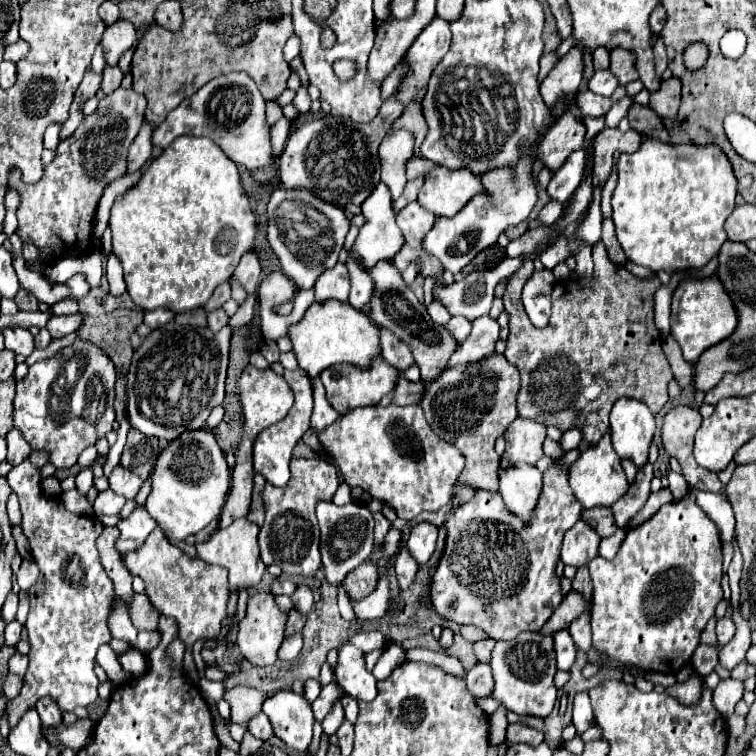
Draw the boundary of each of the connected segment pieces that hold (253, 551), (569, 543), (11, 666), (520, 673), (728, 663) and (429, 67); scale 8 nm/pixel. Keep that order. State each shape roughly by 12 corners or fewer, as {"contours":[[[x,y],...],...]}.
{"contours":[[[246,518],[196,544],[198,558],[228,568],[230,592],[252,590],[266,570],[258,526]],[[584,520],[564,534],[560,560],[580,568],[598,556],[600,536]],[[14,654],[8,660],[10,674],[24,676],[28,668],[28,656]],[[552,636],[498,640],[494,690],[506,710],[548,716],[558,690]],[[740,616],[736,634],[720,648],[720,666],[734,668],[750,648],[750,628]],[[434,18],[404,54],[396,88],[404,108],[428,88],[452,46],[450,24]]]}

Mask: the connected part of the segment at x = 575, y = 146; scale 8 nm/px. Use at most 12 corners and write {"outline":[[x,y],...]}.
{"outline":[[564,112],[536,146],[538,160],[558,170],[582,148],[584,124]]}

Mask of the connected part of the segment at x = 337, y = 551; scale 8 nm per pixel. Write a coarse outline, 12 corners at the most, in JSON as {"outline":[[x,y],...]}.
{"outline":[[320,502],[322,568],[340,584],[374,546],[358,502]]}

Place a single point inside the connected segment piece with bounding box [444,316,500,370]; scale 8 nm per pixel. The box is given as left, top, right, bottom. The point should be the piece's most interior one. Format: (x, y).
(480, 343)

